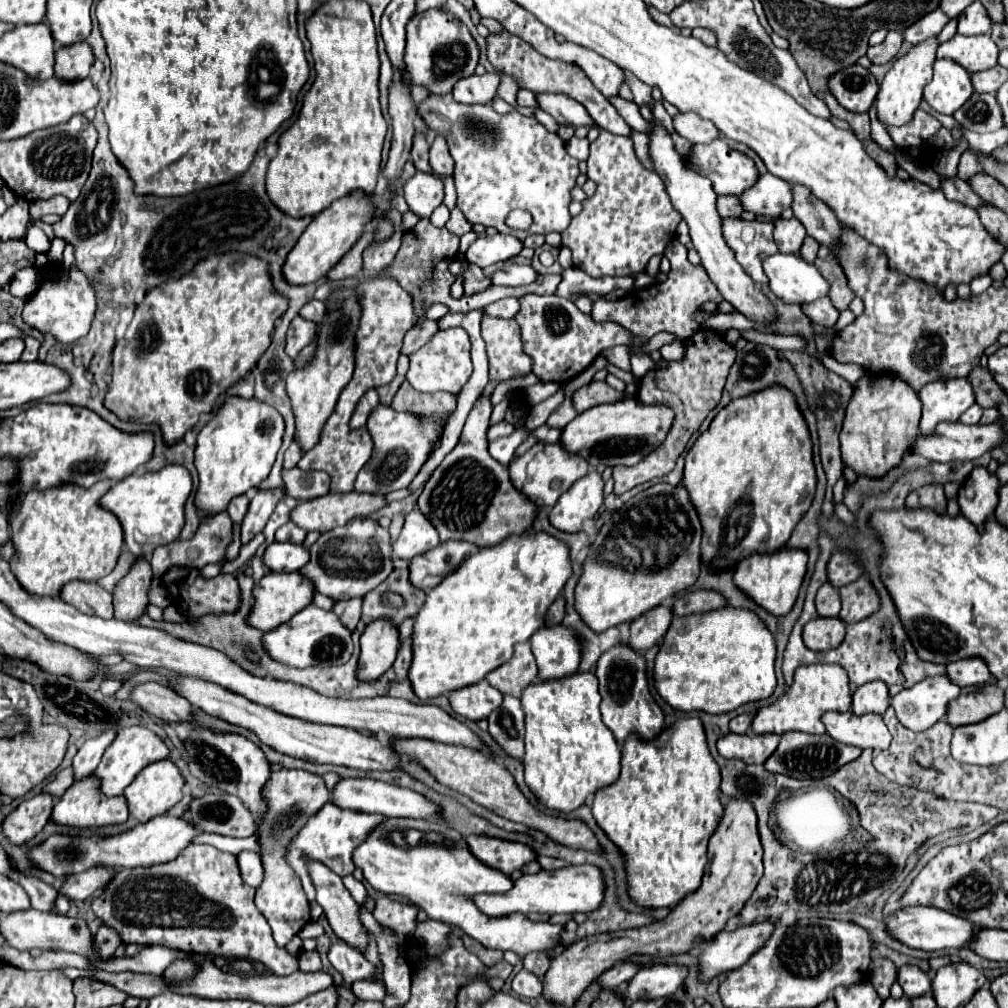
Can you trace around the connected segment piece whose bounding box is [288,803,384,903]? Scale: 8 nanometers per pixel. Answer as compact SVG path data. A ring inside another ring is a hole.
M326 803L324 809L320 809L320 813L316 813L316 817L312 817L312 821L308 821L308 825L300 831L300 835L292 843L292 849L288 851L288 863L292 865L296 875L302 879L302 887L304 887L306 899L310 903L316 897L316 889L310 879L306 859L324 863L328 869L332 869L340 877L350 875L354 871L352 849L356 849L356 845L360 845L360 841L364 841L364 833L368 833L368 829L372 829L372 825L378 825L382 819L384 817L380 817L380 815L366 815L366 813L356 813L356 811L348 811L348 809L344 811L344 809L336 809L336 805ZM292 853L298 853L298 857L292 857Z

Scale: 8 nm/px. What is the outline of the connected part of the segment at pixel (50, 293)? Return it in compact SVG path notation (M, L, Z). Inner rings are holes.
M50 267L46 271L46 279L42 287L26 301L26 307L22 311L22 319L26 325L38 329L42 335L52 335L58 343L76 343L80 337L84 337L90 331L90 323L94 319L96 311L96 295L84 273L80 273L76 267L70 269L70 279L60 281L62 267Z

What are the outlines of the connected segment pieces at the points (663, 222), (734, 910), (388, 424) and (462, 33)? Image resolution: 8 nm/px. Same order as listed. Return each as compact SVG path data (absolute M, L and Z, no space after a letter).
M600 131L598 139L590 143L590 157L588 157L588 179L598 183L594 197L586 199L582 205L582 213L572 217L568 229L562 233L562 245L572 251L572 265L588 273L590 277L622 277L640 273L646 269L648 259L652 255L664 253L666 245L674 239L676 227L682 221L680 213L672 207L670 197L664 189L662 179L644 169L638 161L632 141L628 137L620 137L608 131Z
M730 799L724 807L724 815L716 833L710 837L708 865L700 889L672 907L668 917L662 921L654 921L638 929L600 933L574 941L556 959L552 959L552 965L544 977L544 995L550 997L556 1005L572 1005L600 973L608 971L618 961L626 961L630 955L678 955L704 941L710 941L724 929L730 917L742 911L760 877L762 845L756 829L756 813L750 801Z
M380 405L376 413L368 419L368 431L374 439L374 453L368 465L358 473L356 491L362 493L386 493L404 489L418 475L422 465L428 461L436 441L442 437L442 425L436 417L420 417L414 413L398 413L392 407Z
M428 9L414 15L406 25L406 69L416 85L424 85L434 95L446 95L460 77L474 73L480 59L478 43L474 41L468 27L444 9Z

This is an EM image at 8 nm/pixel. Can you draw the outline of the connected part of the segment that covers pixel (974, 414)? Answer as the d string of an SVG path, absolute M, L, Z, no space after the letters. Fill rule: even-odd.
M974 403L974 405L972 405L968 411L964 411L964 413L962 413L960 423L974 425L974 423L978 423L978 421L980 421L980 417L982 417L982 407L980 407L978 403Z

